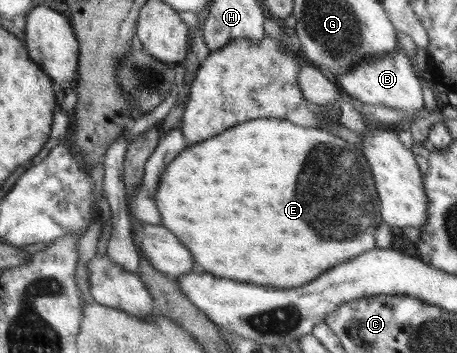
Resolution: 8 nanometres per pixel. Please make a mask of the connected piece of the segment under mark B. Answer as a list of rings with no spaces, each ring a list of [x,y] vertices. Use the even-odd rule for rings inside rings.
[[[403,50],[356,63],[352,67],[352,71],[336,75],[336,78],[343,91],[364,104],[392,107],[392,109],[400,111],[404,117],[413,120],[425,109],[422,85],[420,84],[421,75],[414,72],[410,64],[410,57],[406,56]]]

